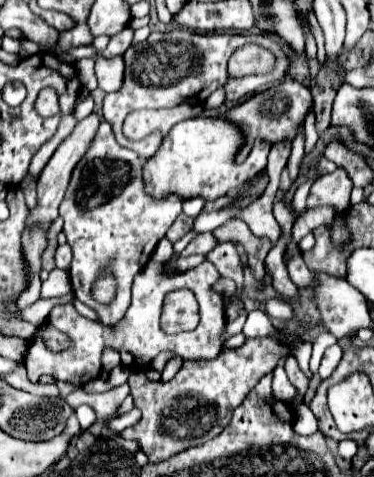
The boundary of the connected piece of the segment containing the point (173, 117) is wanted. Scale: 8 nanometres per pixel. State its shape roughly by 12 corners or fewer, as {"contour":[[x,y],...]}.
{"contour":[[191,104],[131,112],[123,122],[129,140],[141,140],[203,112]]}

